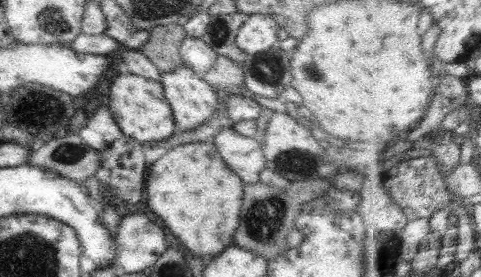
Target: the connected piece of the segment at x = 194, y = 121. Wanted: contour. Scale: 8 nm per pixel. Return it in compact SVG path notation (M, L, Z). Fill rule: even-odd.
M178 66L161 72L160 81L180 132L196 129L218 111L216 91L205 79L196 75L193 69Z

